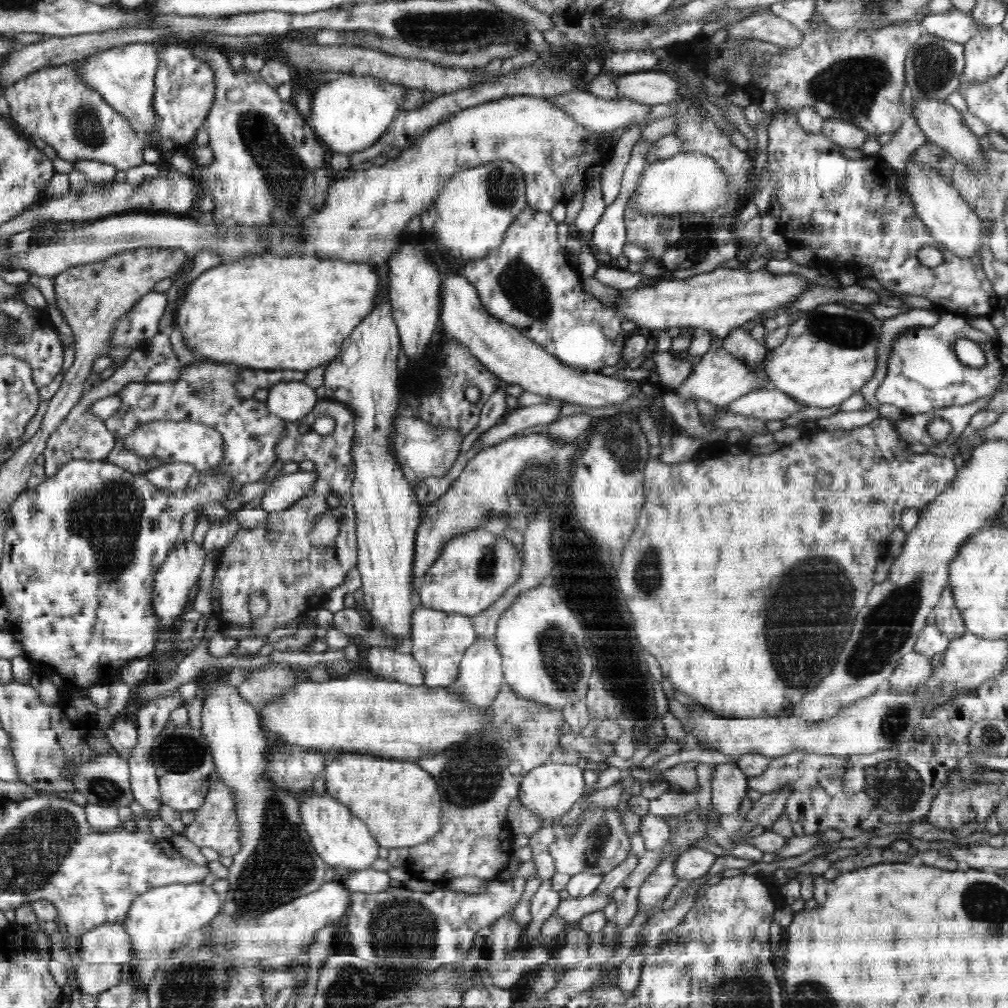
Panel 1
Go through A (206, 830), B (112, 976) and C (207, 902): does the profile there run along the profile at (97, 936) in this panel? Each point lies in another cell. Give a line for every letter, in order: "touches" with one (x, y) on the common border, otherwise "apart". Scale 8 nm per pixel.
A: apart
B: touches (102, 964)
C: touches (128, 934)

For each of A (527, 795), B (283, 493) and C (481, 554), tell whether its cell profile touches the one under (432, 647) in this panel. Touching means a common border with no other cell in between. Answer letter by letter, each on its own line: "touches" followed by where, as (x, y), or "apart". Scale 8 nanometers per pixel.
A: apart
B: apart
C: touches (442, 610)

